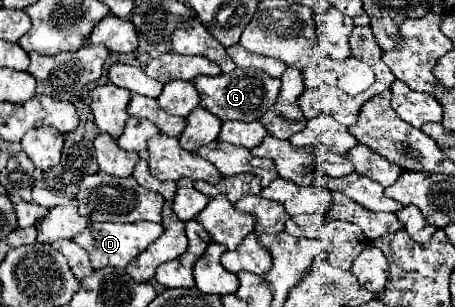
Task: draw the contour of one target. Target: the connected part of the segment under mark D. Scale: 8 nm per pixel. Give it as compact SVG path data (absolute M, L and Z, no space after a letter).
M139 221L139 223L89 223L83 233L73 237L73 241L89 253L93 269L103 269L103 267L109 267L109 265L111 267L127 267L155 239L159 239L161 233L163 233L163 225L161 223L149 223L149 221Z

